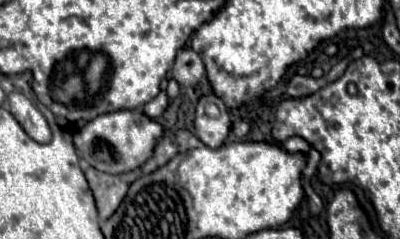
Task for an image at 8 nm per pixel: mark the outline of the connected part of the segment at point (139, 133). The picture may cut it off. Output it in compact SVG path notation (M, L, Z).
M111 111L95 117L83 129L73 135L73 143L77 147L77 155L85 159L91 167L103 173L129 173L139 169L155 151L155 145L163 137L163 127L147 117L143 111Z

